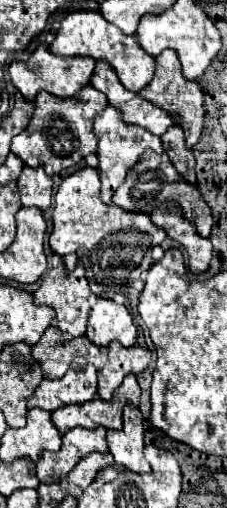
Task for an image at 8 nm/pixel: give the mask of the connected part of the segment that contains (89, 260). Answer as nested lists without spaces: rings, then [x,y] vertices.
[[[85,166],[63,178],[55,194],[53,232],[49,244],[61,258],[71,256],[71,260],[83,262],[95,296],[123,302],[129,284],[151,268],[151,250],[161,244],[167,234],[163,228],[155,226],[145,212],[129,212],[115,204],[101,202],[99,188],[101,180],[97,168]]]

